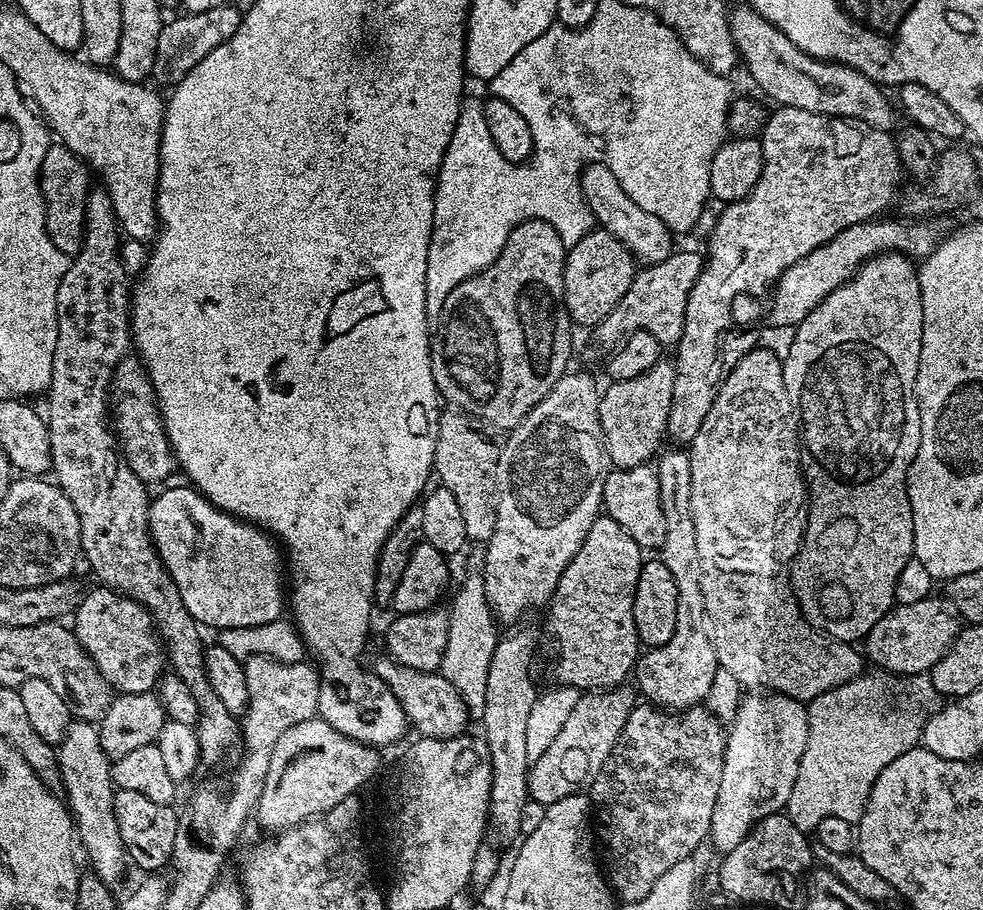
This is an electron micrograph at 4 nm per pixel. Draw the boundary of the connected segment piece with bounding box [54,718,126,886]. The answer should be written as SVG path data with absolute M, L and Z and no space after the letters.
M73 719L64 730L64 737L55 749L54 759L59 781L64 782L63 795L70 809L74 832L78 844L80 840L92 863L91 871L103 884L116 886L124 876L124 864L120 859L124 861L126 853L113 812L116 792L112 782L112 764L102 750L97 729L87 720Z

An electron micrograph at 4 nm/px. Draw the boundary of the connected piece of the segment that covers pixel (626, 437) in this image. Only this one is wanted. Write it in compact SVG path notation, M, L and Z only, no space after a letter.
M662 358L646 374L640 374L638 378L617 380L609 383L608 389L603 389L600 398L600 429L604 435L604 455L607 463L613 469L633 468L634 466L648 464L657 455L658 449L661 447L659 444L665 443L670 406L674 398L675 373L675 363L671 359Z

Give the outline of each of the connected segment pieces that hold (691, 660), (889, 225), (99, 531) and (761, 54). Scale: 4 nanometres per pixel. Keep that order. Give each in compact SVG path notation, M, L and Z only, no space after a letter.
M672 450L672 451L676 451L676 452L664 452L664 451L661 451L659 453L658 459L655 461L654 467L655 467L655 470L656 470L656 477L658 478L658 486L660 487L660 501L662 502L662 510L666 514L666 538L664 539L664 541L662 541L662 543L659 546L658 559L660 559L660 561L664 563L664 565L666 566L666 570L670 570L670 574L674 574L674 582L678 586L678 618L677 618L677 620L675 622L674 634L670 638L670 642L666 642L662 646L658 646L657 648L648 648L647 651L645 651L643 653L643 655L641 655L639 657L639 659L637 659L636 666L635 666L635 669L634 669L634 681L636 680L636 684L637 684L637 685L635 684L635 687L638 689L638 692L639 692L638 687L640 687L640 692L641 692L642 695L644 695L644 696L641 696L641 697L643 697L643 699L645 701L647 701L647 703L649 703L649 704L651 704L653 706L659 706L659 707L661 707L661 708L663 708L665 710L679 710L681 708L695 708L697 706L703 705L705 703L704 699L706 699L707 696L711 694L712 687L714 687L715 684L716 684L716 672L718 673L718 665L716 663L716 642L715 642L715 639L714 639L714 637L713 637L713 635L712 635L712 633L710 631L710 621L708 619L708 615L706 614L706 602L702 598L702 586L700 585L700 571L698 570L698 540L696 538L694 538L694 522L692 521L692 515L690 514L690 462L688 461L687 451L684 451L684 450Z
M877 218L842 230L830 243L823 244L818 250L806 254L806 258L787 268L771 289L772 309L768 312L769 322L776 328L795 329L806 318L806 314L817 308L839 284L847 284L856 269L869 256L878 256L881 252L902 252L909 258L926 258L938 243L938 236L924 222L905 222L900 218L884 219L888 218Z
M92 190L88 193L84 215L84 244L80 247L80 253L69 263L66 274L58 286L56 299L58 346L54 346L52 385L48 387L46 393L46 399L48 399L46 423L52 459L50 472L55 483L59 484L66 494L66 498L70 498L78 514L80 550L83 559L85 561L88 559L93 574L100 579L97 581L103 587L138 602L148 611L154 631L162 641L171 671L189 687L190 694L197 702L199 716L194 729L199 759L203 763L205 760L208 764L216 764L235 744L237 747L241 743L242 728L237 717L228 713L226 706L222 706L218 694L214 694L210 686L204 669L206 644L205 641L200 641L201 629L195 618L186 610L182 602L182 594L178 594L178 586L174 586L170 574L160 561L155 546L152 545L152 537L148 534L149 489L143 480L136 477L134 470L130 470L130 466L121 456L118 441L108 421L110 416L109 388L114 379L114 369L125 359L123 356L130 352L132 344L130 280L128 284L127 274L129 273L120 257L122 236L118 231L114 206L110 202L107 191L96 191Z
M750 7L732 8L728 25L743 67L744 64L748 67L753 82L770 99L777 100L777 105L846 117L884 131L893 127L892 104L884 97L885 89L866 78L858 69L836 62L821 62L800 51L785 32L769 20L764 20Z

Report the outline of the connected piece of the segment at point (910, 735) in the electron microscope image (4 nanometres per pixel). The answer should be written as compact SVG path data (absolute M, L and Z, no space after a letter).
M884 674L868 675L855 676L850 682L815 696L807 705L806 750L786 809L786 815L802 833L811 833L826 816L859 825L878 774L898 754L917 747L922 725L933 711L931 700L937 699L938 693L931 679L919 675L891 680Z

